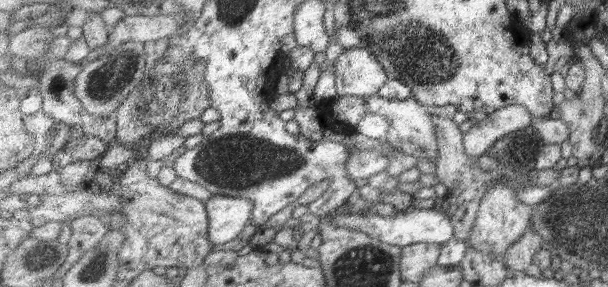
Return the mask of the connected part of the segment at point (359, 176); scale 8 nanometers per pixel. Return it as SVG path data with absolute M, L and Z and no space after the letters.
M355 150L350 154L346 166L347 175L357 182L367 182L369 178L380 172L386 171L389 157L385 151L374 150Z

